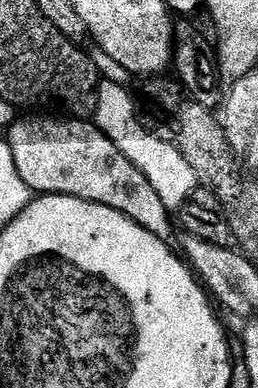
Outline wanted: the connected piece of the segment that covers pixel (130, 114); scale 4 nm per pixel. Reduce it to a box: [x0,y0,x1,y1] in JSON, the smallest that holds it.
[96,81,199,212]

